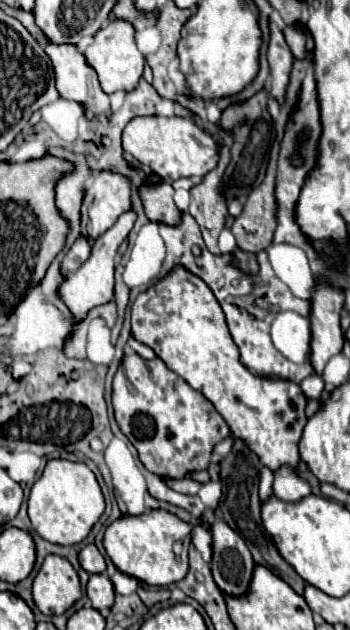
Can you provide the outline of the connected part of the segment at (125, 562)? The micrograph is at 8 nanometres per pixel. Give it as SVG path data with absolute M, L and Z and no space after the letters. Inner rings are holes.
M146 510L140 516L122 516L122 518L114 520L104 532L104 548L106 548L106 554L110 556L110 560L116 564L116 568L120 572L124 572L128 576L134 576L138 580L144 580L152 586L168 586L168 584L174 584L174 582L182 580L188 572L186 548L182 552L182 560L178 560L174 550L172 550L172 542L180 540L180 538L188 538L190 532L192 532L192 524L180 520L176 514L172 514L168 510Z

